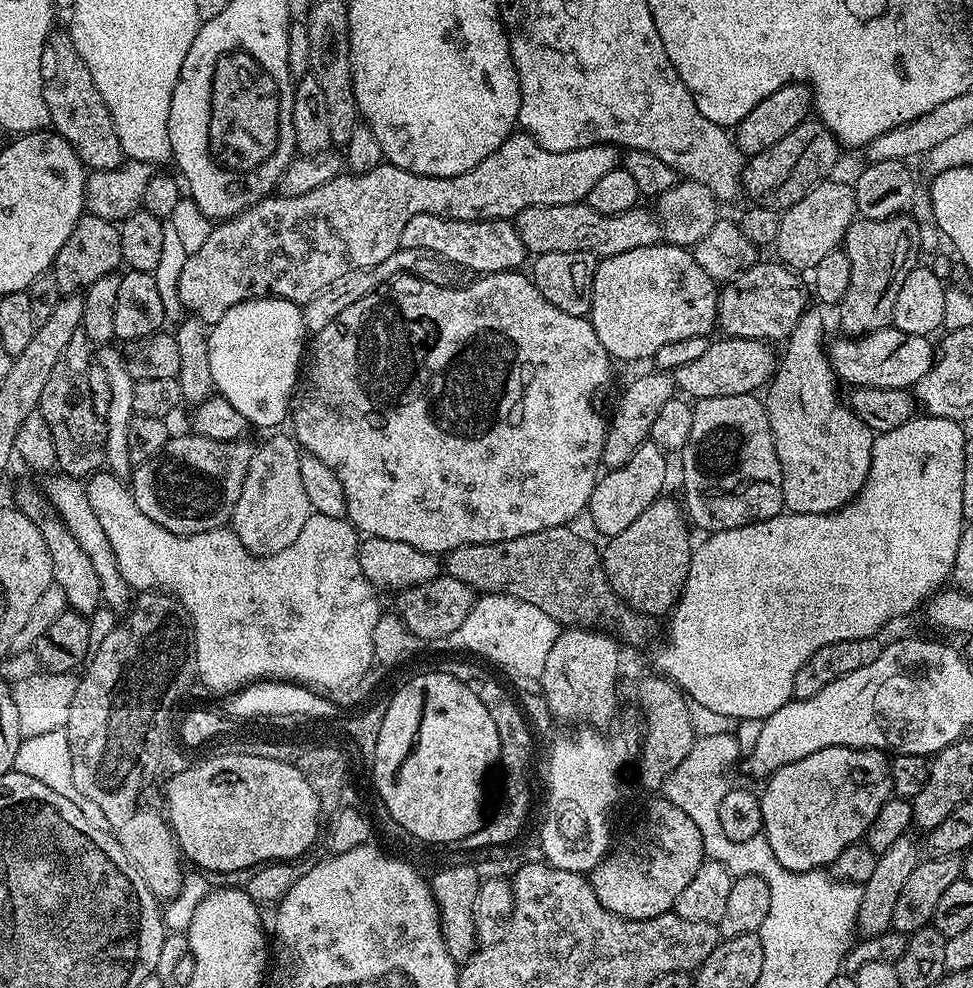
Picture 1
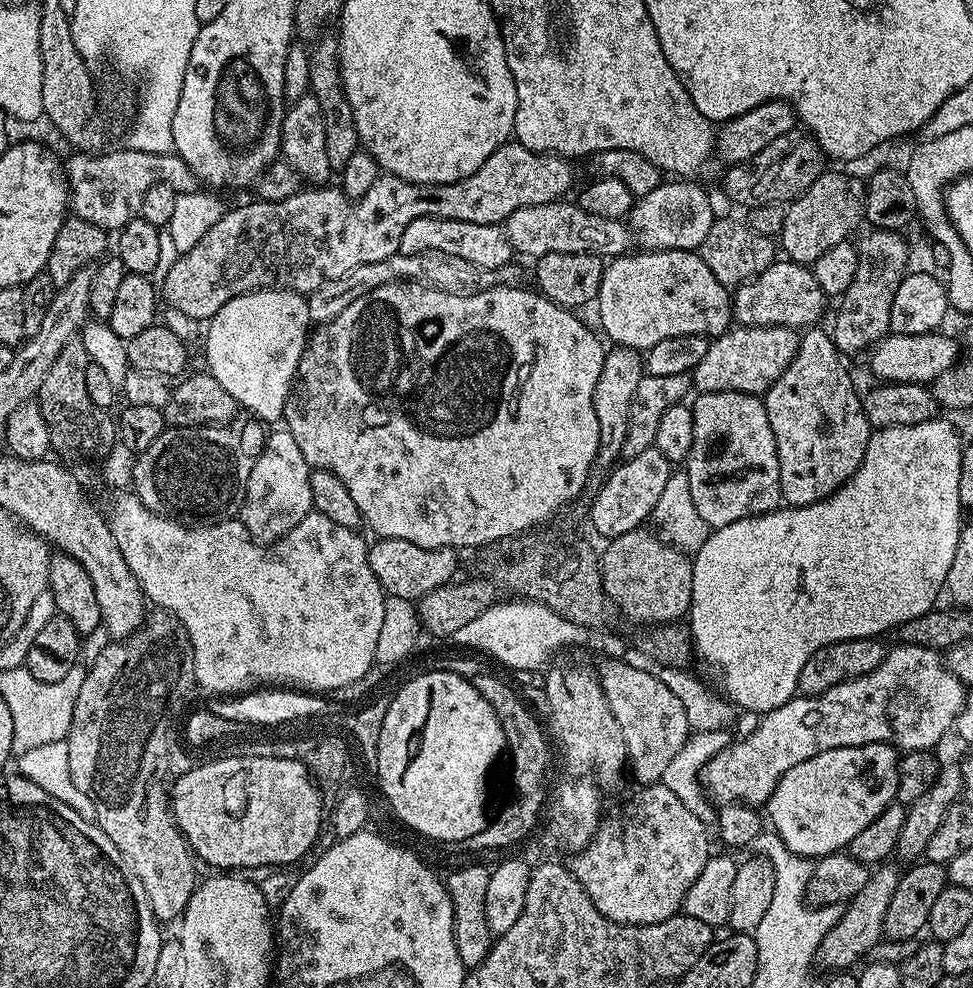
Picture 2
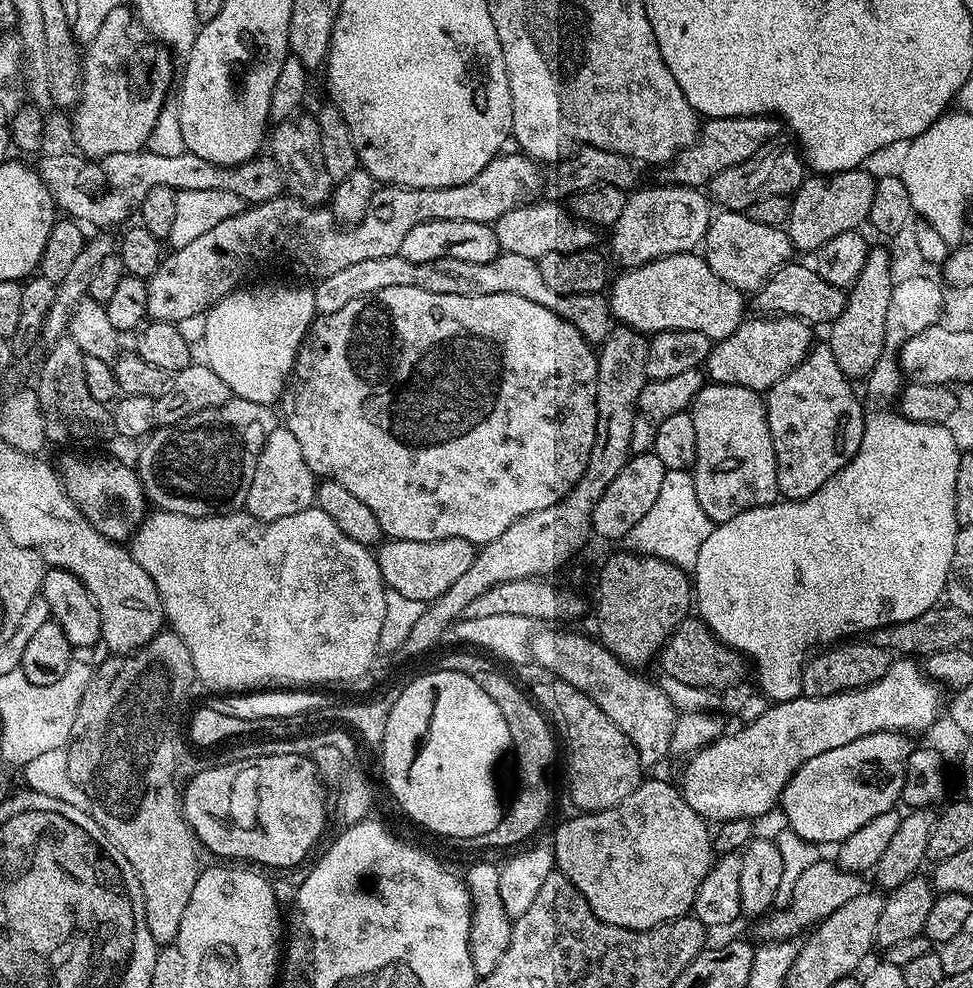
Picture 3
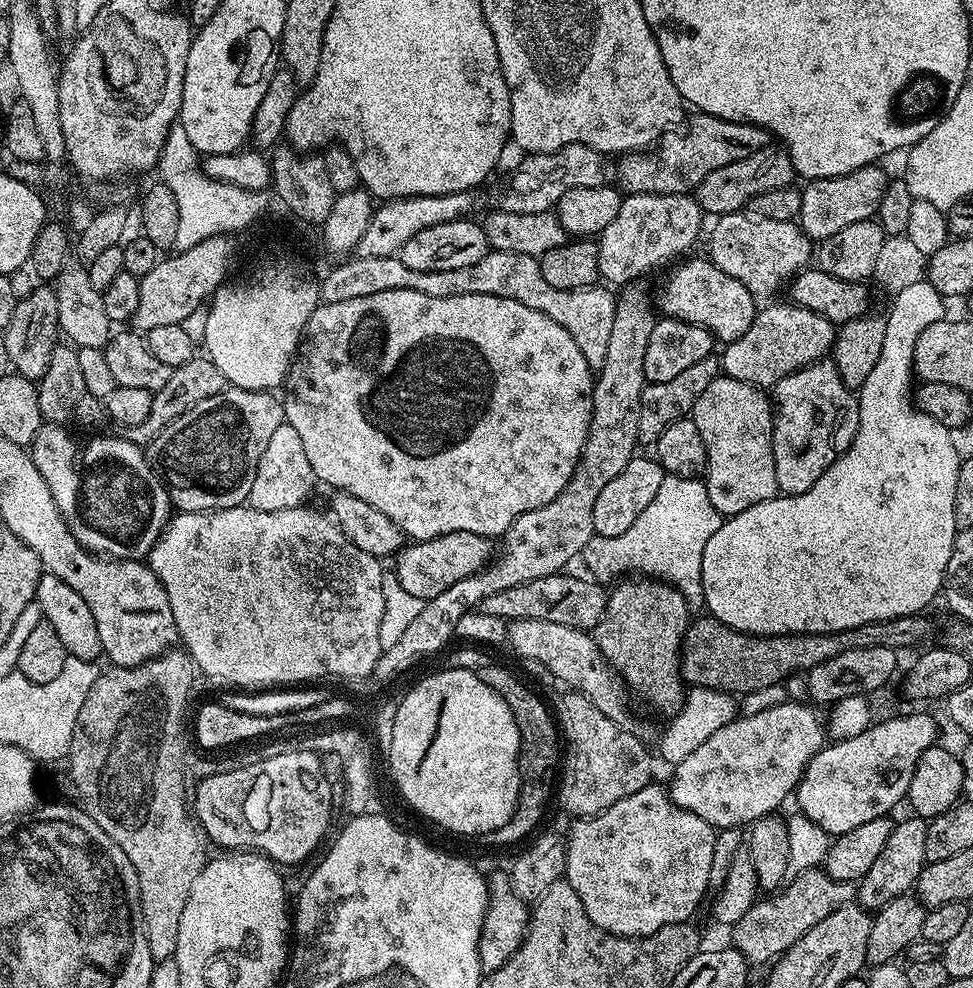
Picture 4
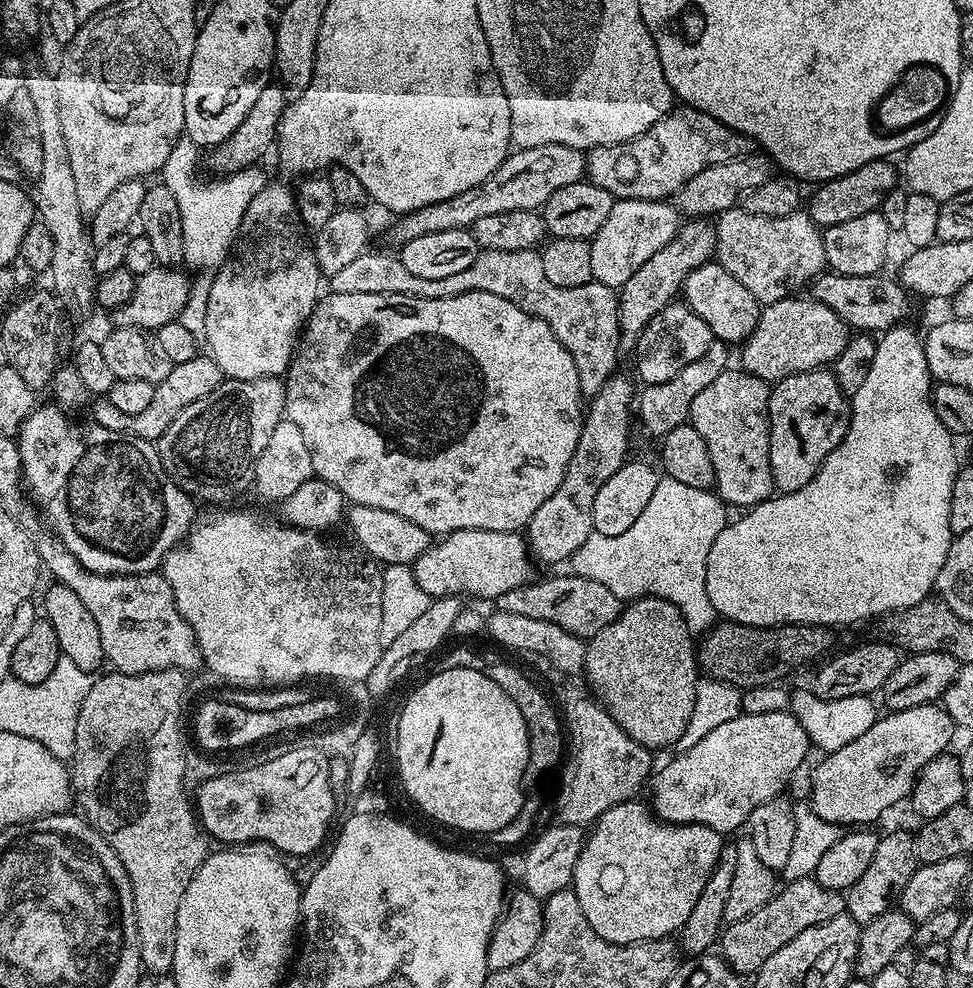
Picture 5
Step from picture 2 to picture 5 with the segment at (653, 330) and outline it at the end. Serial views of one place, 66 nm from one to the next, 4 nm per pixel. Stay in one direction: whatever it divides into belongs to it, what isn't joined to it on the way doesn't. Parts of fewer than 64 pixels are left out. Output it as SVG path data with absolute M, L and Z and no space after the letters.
M719 262L698 266L688 275L682 289L682 300L694 310L694 314L698 314L698 318L702 318L702 322L706 322L706 326L710 326L715 339L729 346L747 340L756 328L762 307L754 294L750 294L750 290L746 290L746 286L742 286L742 282L738 282L738 278L734 278L734 274L727 272Z

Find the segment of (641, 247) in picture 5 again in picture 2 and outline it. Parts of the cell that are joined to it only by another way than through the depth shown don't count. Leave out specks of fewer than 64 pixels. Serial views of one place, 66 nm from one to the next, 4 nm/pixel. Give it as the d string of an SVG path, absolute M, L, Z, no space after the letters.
M676 178L663 181L657 189L639 197L628 215L629 227L645 251L686 249L695 251L710 232L716 213L705 190L697 181Z

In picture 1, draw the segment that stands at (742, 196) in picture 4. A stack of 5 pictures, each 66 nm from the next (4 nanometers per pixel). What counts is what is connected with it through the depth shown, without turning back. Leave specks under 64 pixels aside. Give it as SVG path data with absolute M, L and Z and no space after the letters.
M809 118L794 126L782 142L770 146L770 150L762 150L745 163L742 177L742 192L752 199L753 205L761 208L783 210L794 206L823 180L829 179L836 168L836 159L842 153L842 145L836 135L819 119Z

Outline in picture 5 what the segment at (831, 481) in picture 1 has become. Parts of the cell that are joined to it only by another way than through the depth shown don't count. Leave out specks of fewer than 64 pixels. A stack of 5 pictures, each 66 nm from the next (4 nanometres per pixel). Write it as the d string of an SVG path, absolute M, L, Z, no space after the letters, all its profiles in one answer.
M815 368L775 381L768 393L770 470L775 491L783 494L802 490L842 442L849 419L849 401L831 371Z

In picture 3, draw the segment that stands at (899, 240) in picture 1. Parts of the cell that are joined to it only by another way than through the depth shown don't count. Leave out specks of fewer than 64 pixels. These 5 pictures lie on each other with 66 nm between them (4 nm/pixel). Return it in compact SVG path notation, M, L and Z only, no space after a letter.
M869 247L866 266L862 266L862 274L858 274L847 293L847 306L827 329L826 343L830 354L834 354L838 370L853 382L863 381L886 354L886 306L890 306L893 283L891 254L884 248Z

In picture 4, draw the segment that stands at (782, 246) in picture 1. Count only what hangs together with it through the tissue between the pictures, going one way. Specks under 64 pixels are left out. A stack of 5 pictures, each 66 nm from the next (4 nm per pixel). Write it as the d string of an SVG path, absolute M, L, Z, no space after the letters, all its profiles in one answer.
M879 163L867 164L858 170L850 170L850 174L809 180L803 185L798 223L809 240L825 240L830 238L830 234L838 234L838 230L845 226L854 226L854 222L873 219L879 213L882 194L886 194L890 179L889 173L884 173L880 167Z

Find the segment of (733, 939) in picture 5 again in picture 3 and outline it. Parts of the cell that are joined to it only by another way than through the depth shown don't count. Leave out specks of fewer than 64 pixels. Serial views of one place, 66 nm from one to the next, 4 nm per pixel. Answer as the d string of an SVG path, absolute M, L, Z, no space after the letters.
M819 858L812 866L808 866L799 875L797 882L794 884L791 896L786 900L788 909L784 913L772 910L759 921L760 932L764 935L765 941L771 942L781 938L791 937L792 932L800 932L811 929L813 926L821 924L834 910L842 910L846 902L858 898L866 890L864 884L865 877L859 872L847 872L836 867L831 859Z

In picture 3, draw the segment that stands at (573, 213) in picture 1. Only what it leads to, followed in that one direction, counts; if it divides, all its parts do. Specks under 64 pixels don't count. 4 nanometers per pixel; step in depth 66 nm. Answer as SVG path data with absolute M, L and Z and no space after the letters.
M544 198L541 204L536 203L525 202L518 208L506 210L506 214L496 220L494 227L501 252L522 254L539 262L546 254L587 252L597 247L597 229L585 220L577 220L565 205L564 208L560 205L563 203L553 202L548 198Z

